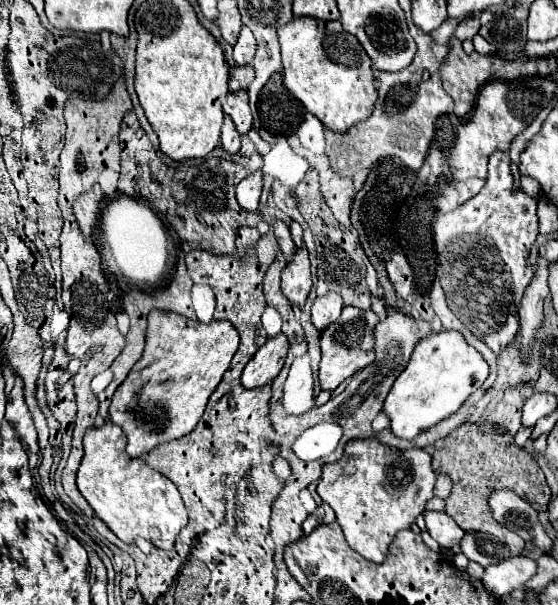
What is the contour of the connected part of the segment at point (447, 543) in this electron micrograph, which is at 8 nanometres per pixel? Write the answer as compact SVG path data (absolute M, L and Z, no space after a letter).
M425 511L425 525L429 535L443 547L443 549L451 549L453 545L457 545L465 531L455 523L455 519L447 513L439 513L439 511Z

